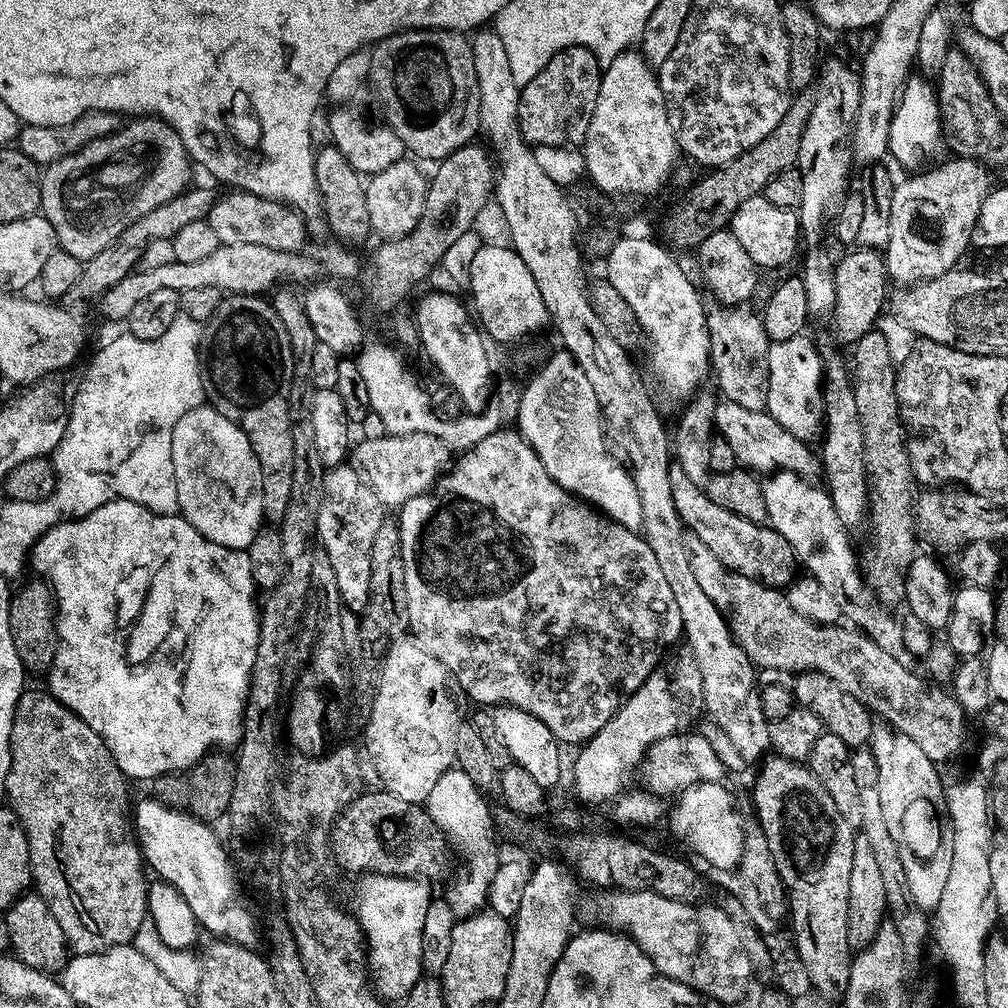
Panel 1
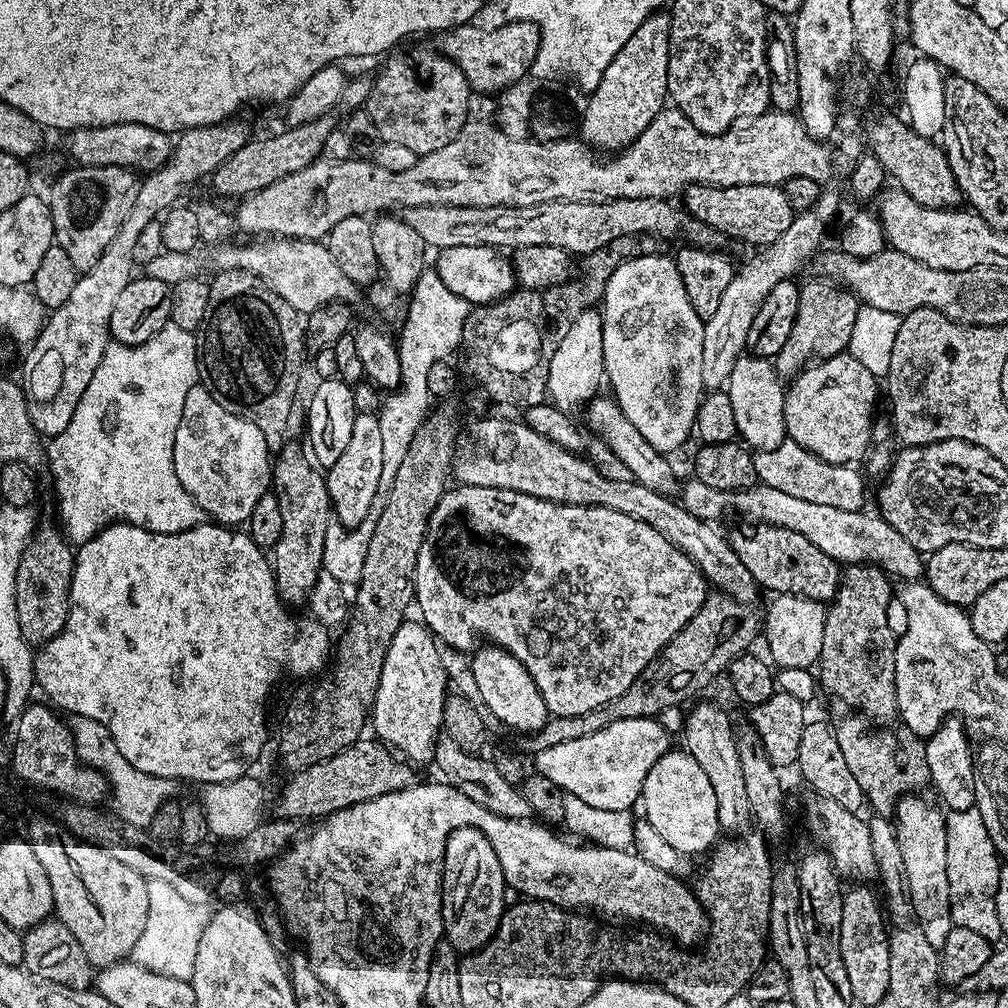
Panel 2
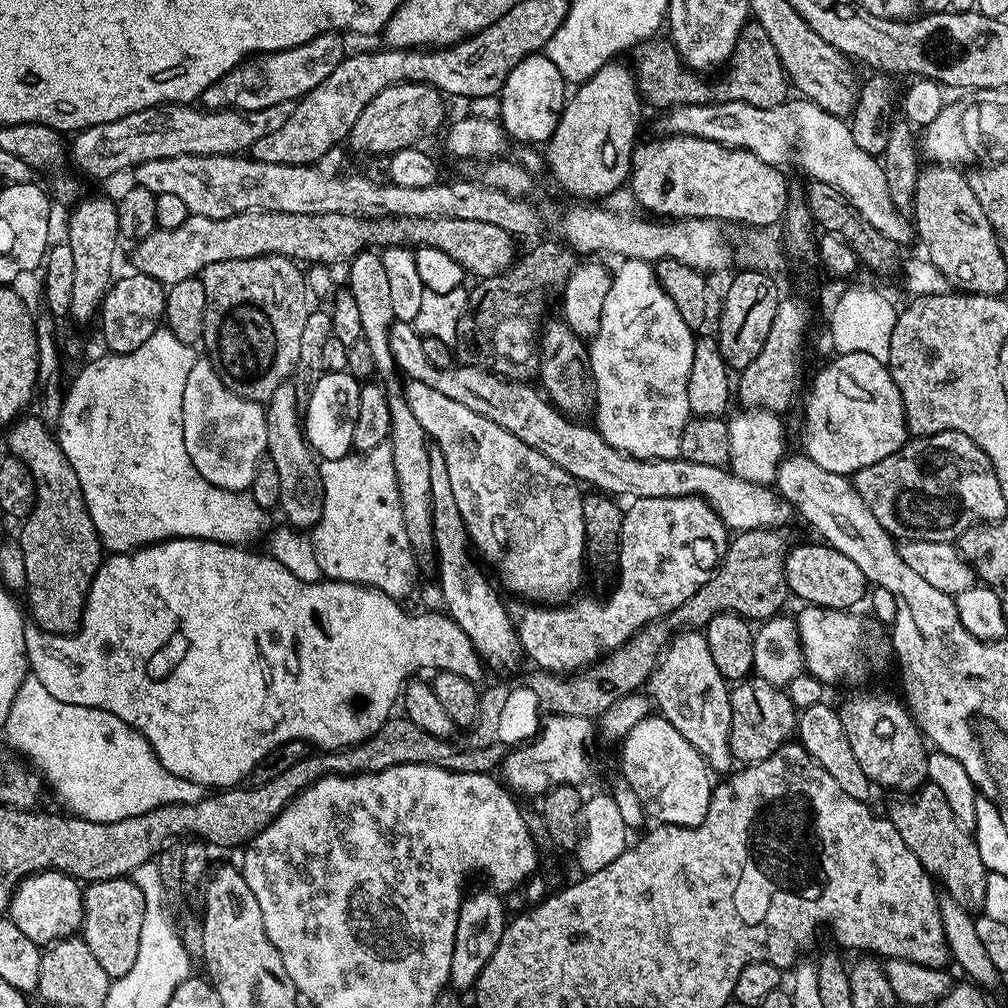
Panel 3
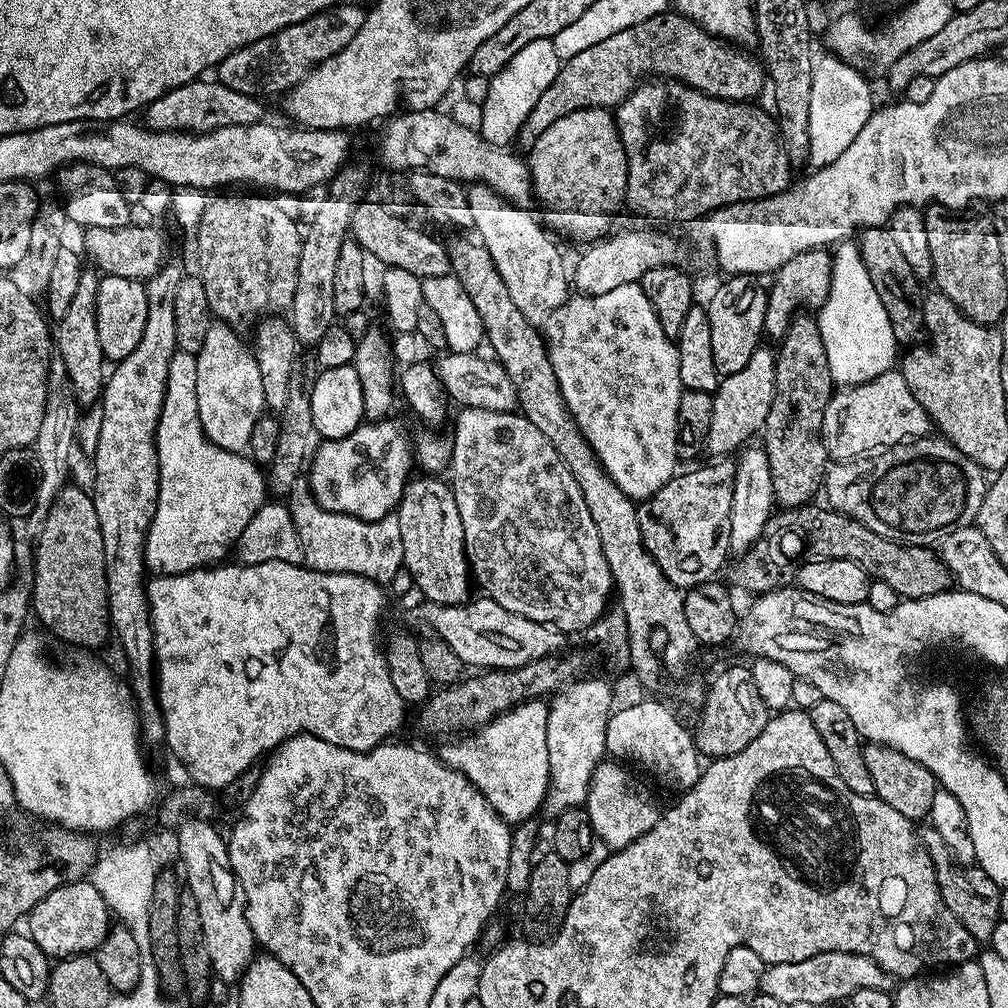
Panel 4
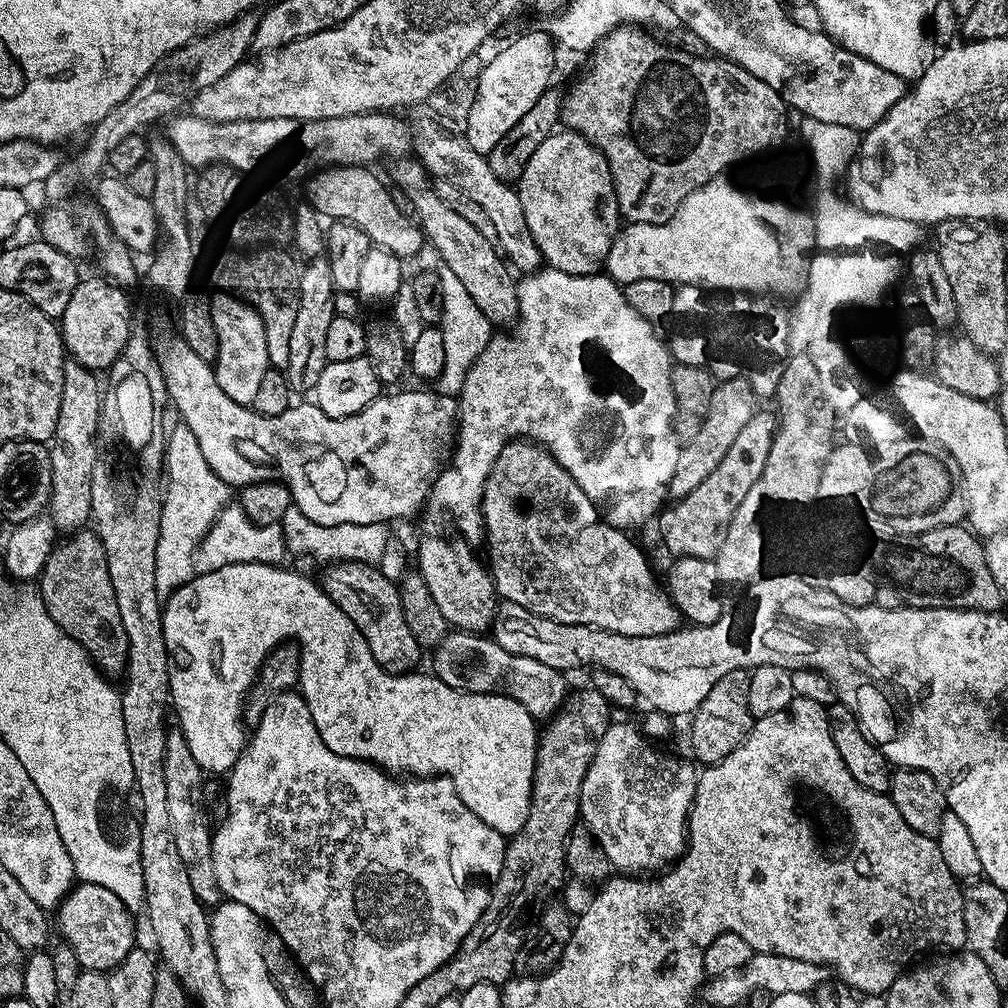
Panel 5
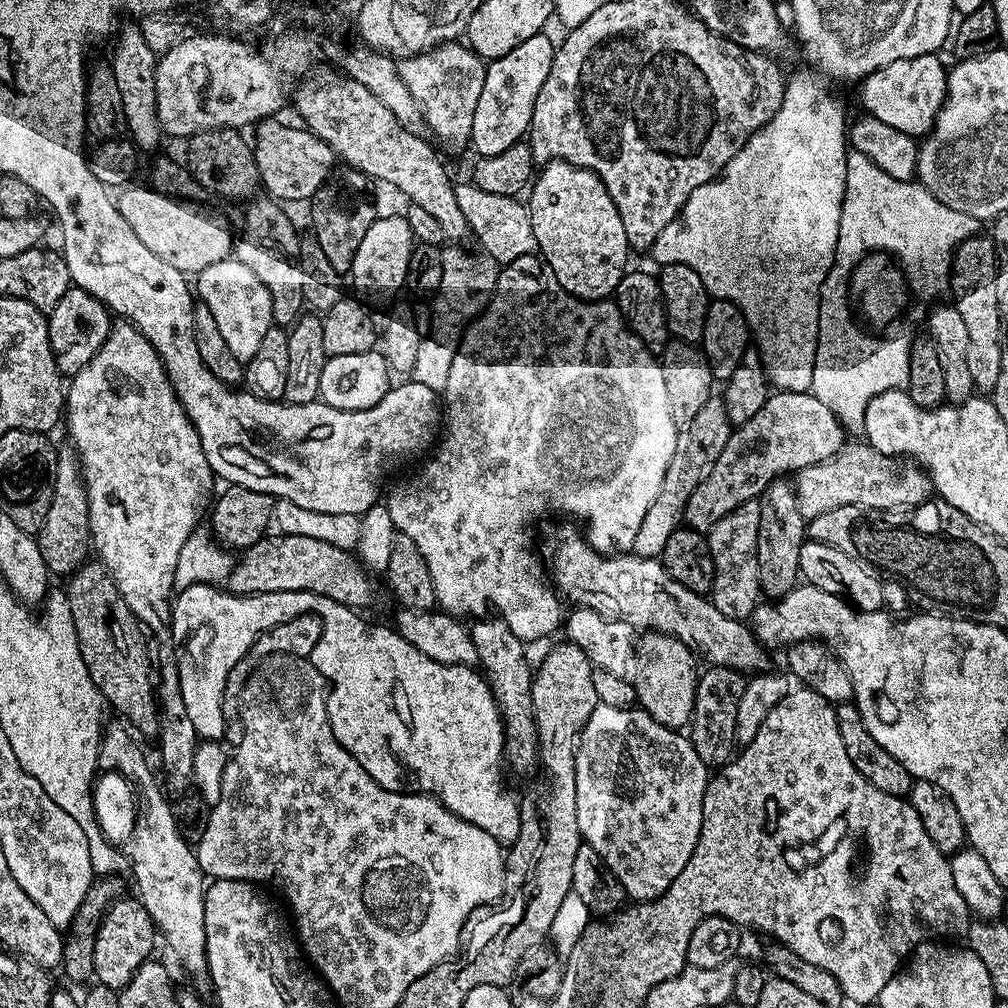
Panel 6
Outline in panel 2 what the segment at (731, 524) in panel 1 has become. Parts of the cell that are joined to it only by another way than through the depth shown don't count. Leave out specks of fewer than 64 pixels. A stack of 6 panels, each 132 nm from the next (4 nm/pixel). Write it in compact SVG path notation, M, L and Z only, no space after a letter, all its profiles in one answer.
M753 523L741 532L731 533L732 549L738 554L742 566L750 570L761 589L769 588L772 594L801 596L821 602L831 602L840 588L841 565L830 554L822 554L810 538L802 538L794 530L773 524Z

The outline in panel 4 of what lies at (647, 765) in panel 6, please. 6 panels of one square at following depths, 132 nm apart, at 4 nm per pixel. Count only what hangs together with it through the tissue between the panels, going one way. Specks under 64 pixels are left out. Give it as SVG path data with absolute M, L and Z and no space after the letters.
M605 759L597 766L594 774L587 781L588 802L591 831L595 839L604 843L610 850L630 846L642 834L654 827L658 822L662 808L656 805L652 792L632 772L627 772L623 763L615 759Z

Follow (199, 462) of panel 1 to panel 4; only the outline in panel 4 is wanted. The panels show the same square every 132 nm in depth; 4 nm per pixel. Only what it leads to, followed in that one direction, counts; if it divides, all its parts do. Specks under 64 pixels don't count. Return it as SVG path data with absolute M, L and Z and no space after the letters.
M212 322L195 358L198 366L198 418L205 438L227 452L243 453L250 442L250 433L254 431L254 422L258 422L258 418L265 415L266 409L262 394L262 374L258 374L255 351L249 345L247 348L240 341L240 336L241 333L230 325Z

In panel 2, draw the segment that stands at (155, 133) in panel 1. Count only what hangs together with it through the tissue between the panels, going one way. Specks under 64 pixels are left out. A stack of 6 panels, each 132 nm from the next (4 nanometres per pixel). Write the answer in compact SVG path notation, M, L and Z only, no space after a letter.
M72 166L61 171L57 176L60 177L53 182L52 189L46 192L48 209L52 215L52 235L55 243L60 244L62 250L66 250L67 256L74 261L77 273L83 274L95 266L106 250L106 246L113 241L114 234L118 233L118 228L125 221L126 214L134 203L134 198L138 197L142 180L133 169L122 166L94 166L93 168Z

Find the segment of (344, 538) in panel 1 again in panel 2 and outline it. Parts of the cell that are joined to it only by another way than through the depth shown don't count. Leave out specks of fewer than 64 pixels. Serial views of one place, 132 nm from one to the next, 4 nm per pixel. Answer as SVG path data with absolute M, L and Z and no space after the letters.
M357 411L354 427L350 433L350 442L346 450L338 457L332 467L327 469L326 479L328 493L332 499L332 510L335 519L345 526L355 526L373 515L372 503L381 495L380 479L382 478L382 433L378 426L378 415L375 411Z

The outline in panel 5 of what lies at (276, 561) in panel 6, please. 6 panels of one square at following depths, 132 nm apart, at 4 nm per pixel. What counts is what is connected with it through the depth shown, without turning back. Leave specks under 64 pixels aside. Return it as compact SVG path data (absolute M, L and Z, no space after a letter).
M332 562L327 565L324 577L318 583L324 593L354 622L359 639L370 650L374 662L378 662L388 672L403 674L413 671L422 655L420 643L414 638L402 614L402 598L397 581L386 578L379 567L358 562Z

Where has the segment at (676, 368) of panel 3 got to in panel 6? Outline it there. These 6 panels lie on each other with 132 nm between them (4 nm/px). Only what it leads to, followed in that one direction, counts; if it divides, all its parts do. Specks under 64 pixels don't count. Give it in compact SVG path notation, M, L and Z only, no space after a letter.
M504 266L499 269L494 281L494 291L484 311L467 325L456 345L454 362L450 362L450 378L446 378L442 393L442 420L446 431L427 457L429 460L409 480L402 481L386 496L390 518L397 532L411 538L414 546L422 550L422 558L426 558L426 570L430 570L430 582L434 586L437 605L448 615L457 618L484 618L489 615L488 607L492 607L496 611L493 613L504 620L506 626L510 626L510 630L514 630L514 634L518 634L518 638L525 642L546 639L555 628L557 631L561 627L566 616L565 609L560 609L562 600L555 587L545 577L544 581L539 576L540 564L532 553L532 532L528 527L535 520L542 519L547 512L565 512L568 516L577 516L584 520L583 531L595 552L627 553L642 526L642 518L646 518L646 510L650 510L654 498L658 498L662 490L662 478L666 478L670 458L674 458L678 431L674 418L670 418L670 398L666 398L666 378L662 378L660 361L628 329L615 303L611 299L591 302L578 300L562 290L562 286L558 286L551 275L543 275L535 276L532 272L523 272L520 266Z

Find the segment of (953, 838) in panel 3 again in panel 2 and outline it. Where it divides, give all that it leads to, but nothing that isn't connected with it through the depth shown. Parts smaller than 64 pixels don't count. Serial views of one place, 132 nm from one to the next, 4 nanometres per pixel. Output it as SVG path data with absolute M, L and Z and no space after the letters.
M859 714L844 715L848 716L834 724L838 746L869 805L891 809L901 796L916 794L924 790L920 788L929 787L932 775L930 765L926 763L926 743L921 737L903 726L897 727L897 732L891 732L888 726L870 726Z

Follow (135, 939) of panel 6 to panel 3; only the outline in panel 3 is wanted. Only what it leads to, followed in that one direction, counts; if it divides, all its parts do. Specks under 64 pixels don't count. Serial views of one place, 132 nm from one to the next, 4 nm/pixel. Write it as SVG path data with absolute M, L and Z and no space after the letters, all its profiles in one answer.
M57 871L36 872L16 885L7 915L35 944L51 946L57 940L75 937L84 927L84 896L82 884Z

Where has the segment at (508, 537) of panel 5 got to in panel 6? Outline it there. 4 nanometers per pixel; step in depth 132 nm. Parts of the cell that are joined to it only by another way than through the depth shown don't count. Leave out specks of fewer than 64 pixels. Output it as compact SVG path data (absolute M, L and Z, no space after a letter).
M572 528L562 529L552 552L550 580L557 593L567 603L569 600L569 605L593 608L598 614L626 622L637 630L664 632L681 640L697 657L705 656L707 663L717 668L733 668L745 674L769 671L769 653L745 621L726 618L707 595L690 590L674 579L659 559L595 552L577 532Z

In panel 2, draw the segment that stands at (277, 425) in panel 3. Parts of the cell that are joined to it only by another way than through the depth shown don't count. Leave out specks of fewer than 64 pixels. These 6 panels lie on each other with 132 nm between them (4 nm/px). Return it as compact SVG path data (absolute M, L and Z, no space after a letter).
M292 442L285 443L275 453L272 464L271 487L278 498L278 506L282 506L282 538L278 538L275 548L271 549L270 563L276 574L276 589L280 599L289 606L303 605L310 596L324 567L326 530L334 520L325 473L301 448Z

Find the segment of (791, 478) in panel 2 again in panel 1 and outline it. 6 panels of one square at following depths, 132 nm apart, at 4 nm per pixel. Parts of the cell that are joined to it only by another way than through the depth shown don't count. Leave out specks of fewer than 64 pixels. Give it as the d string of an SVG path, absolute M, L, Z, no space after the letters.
M717 403L715 431L730 442L734 449L737 465L743 466L757 474L773 472L793 472L805 478L819 477L822 472L822 460L819 455L811 452L809 445L803 440L794 438L790 430L778 426L767 410L746 410L746 406Z

